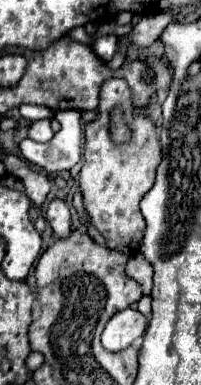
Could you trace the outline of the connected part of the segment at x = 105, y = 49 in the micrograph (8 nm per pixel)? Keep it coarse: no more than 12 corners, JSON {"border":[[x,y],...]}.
{"border":[[108,34],[94,42],[94,52],[108,62],[118,47],[118,36]]}

